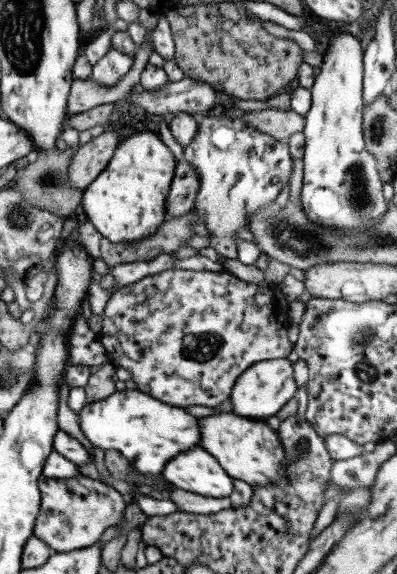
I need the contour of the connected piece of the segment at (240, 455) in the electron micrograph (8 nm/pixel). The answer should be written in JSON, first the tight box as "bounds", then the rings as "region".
{"bounds":[198,411,288,486],"region":[[[217,411],[209,416],[198,417],[198,426],[202,430],[200,446],[208,454],[212,454],[232,478],[239,478],[252,486],[264,486],[270,483],[278,485],[280,481],[288,481],[286,472],[288,460],[280,436],[265,419],[244,418],[232,411]]]}

